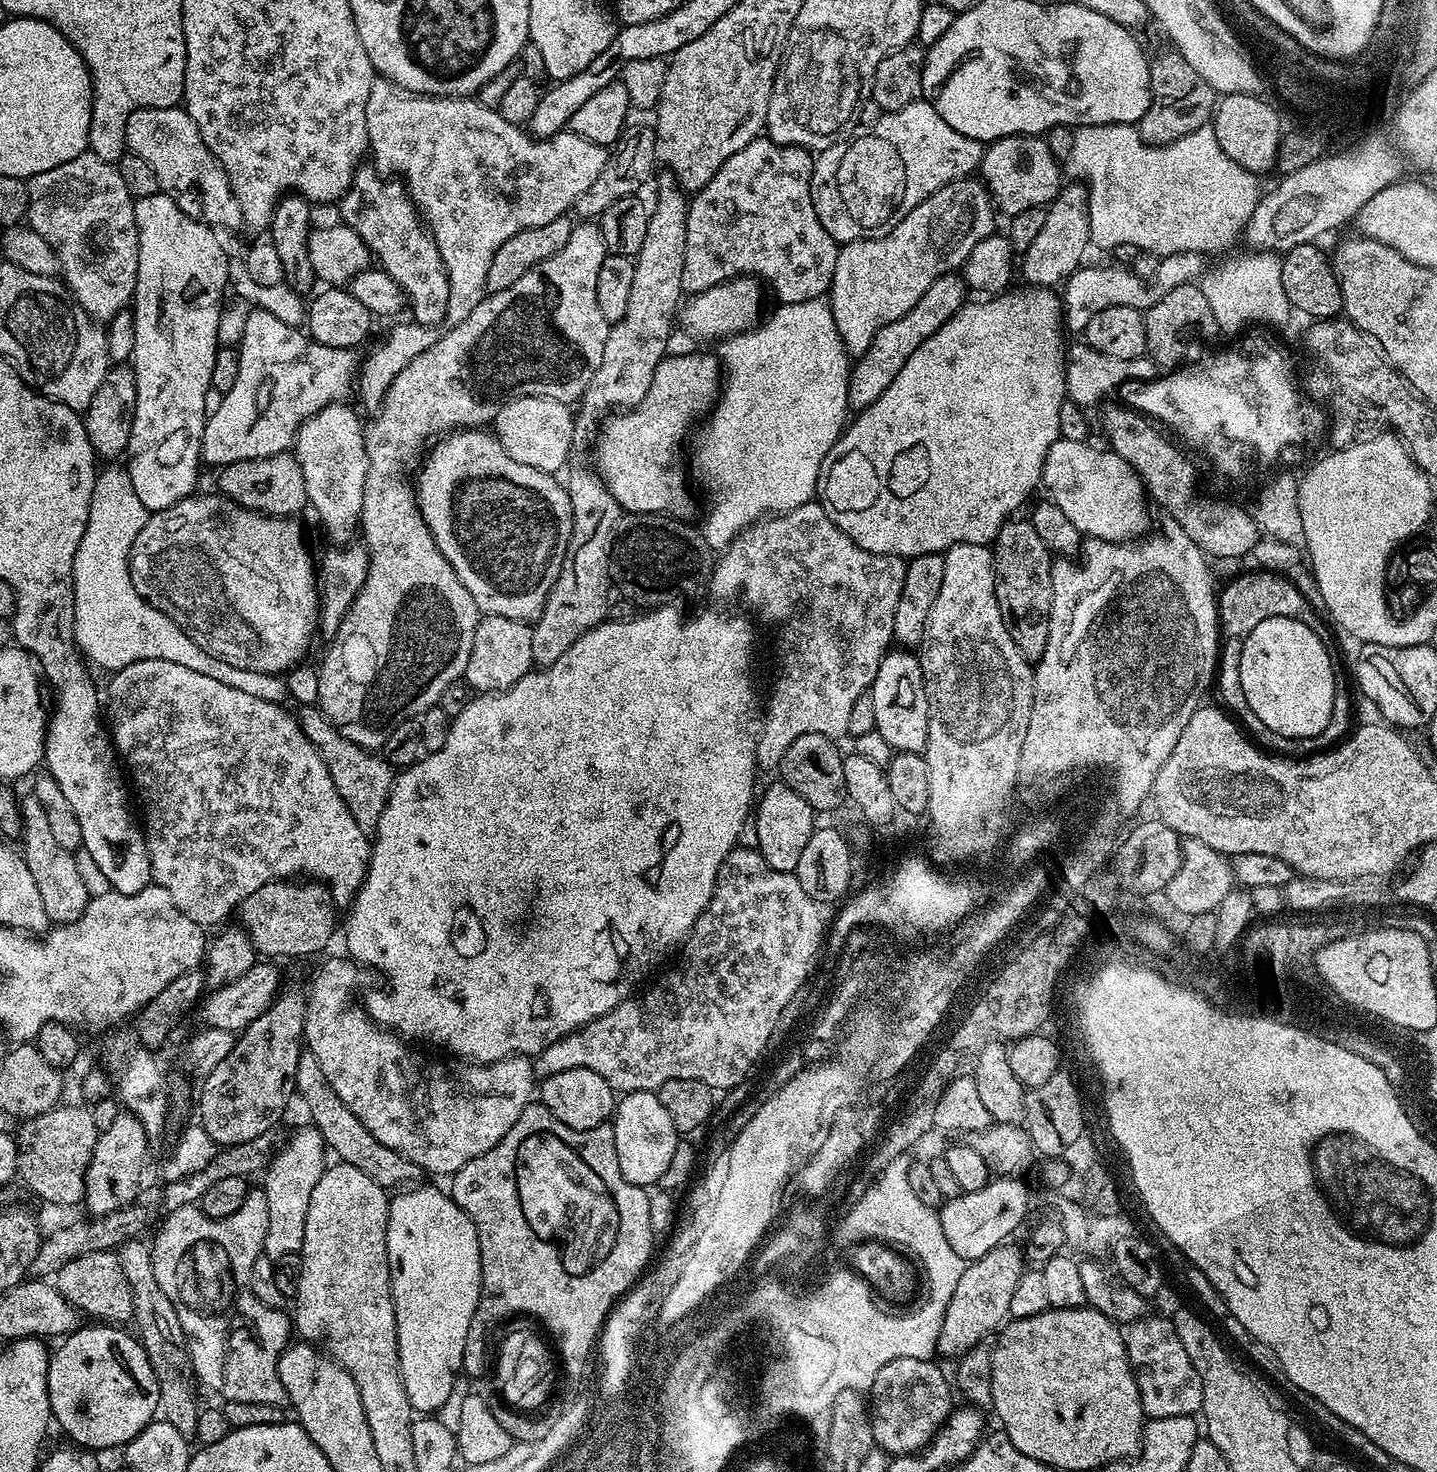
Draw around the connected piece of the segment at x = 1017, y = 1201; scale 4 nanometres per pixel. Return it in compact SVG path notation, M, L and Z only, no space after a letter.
M995 1177L982 1190L950 1197L939 1207L942 1232L954 1254L961 1260L978 1260L1009 1236L1022 1222L1030 1202L1030 1194L1019 1177Z

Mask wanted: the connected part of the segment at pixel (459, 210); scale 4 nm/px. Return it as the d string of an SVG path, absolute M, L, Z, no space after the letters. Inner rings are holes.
M376 78L376 79L373 79L373 81L372 81L372 85L371 85L371 86L370 86L370 98L369 98L369 99L368 99L368 101L367 101L367 102L366 102L366 120L372 120L372 116L376 116L376 124L372 124L372 128L376 128L376 132L372 132L372 139L371 139L371 140L376 140L376 149L374 149L374 150L373 150L373 151L371 151L371 152L380 152L380 160L384 160L384 164L388 164L388 168L408 168L408 172L420 172L420 168L436 168L436 172L440 172L440 184L438 184L438 182L436 182L436 172L432 172L432 174L430 174L430 176L432 176L432 178L430 178L430 182L420 182L420 184L418 184L418 182L416 182L416 184L414 184L414 182L412 182L412 180L404 180L404 185L405 185L405 187L406 187L406 188L407 188L407 190L408 190L408 195L409 195L409 196L410 196L410 198L411 198L411 200L412 200L412 202L413 202L413 204L414 204L414 205L415 205L415 207L416 207L416 209L417 209L417 212L418 212L418 213L419 213L419 214L420 214L420 215L421 215L421 219L422 219L422 220L423 220L423 221L424 221L424 223L425 223L425 224L427 224L427 226L428 226L428 230L429 230L429 232L430 232L430 233L431 233L431 235L432 235L432 237L433 237L433 238L434 238L434 240L435 240L435 245L436 245L436 246L438 246L438 250L439 250L439 254L441 254L441 255L442 255L442 260L443 260L443 264L444 264L444 269L445 269L445 270L446 270L446 272L447 272L447 280L448 280L448 281L449 281L449 282L450 282L450 295L449 295L449 305L450 305L450 306L458 306L458 304L464 304L464 305L463 305L463 306L471 306L471 305L473 305L473 304L477 304L477 303L478 303L478 302L480 302L480 301L481 301L481 300L483 300L483 299L484 299L484 297L485 297L485 295L486 295L486 293L487 293L487 286L486 286L486 284L487 284L487 276L488 276L488 270L489 270L489 268L490 268L490 265L491 265L491 260L488 260L488 228L484 228L484 202L488 202L488 200L490 200L490 208L494 208L494 206L496 206L496 208L500 208L500 210L502 210L502 212L500 212L500 214L506 214L506 234L518 234L518 233L519 233L519 232L520 232L520 231L522 231L522 229L524 229L524 228L525 228L525 226L526 226L526 224L527 224L527 227L529 227L529 228L533 228L533 227L534 227L534 226L546 226L546 222L554 222L554 218L558 218L558 217L559 217L559 216L562 216L562 215L565 215L565 213L567 213L567 212L568 212L568 211L569 211L569 209L571 209L571 208L572 208L572 207L573 207L573 205L575 205L575 202L576 202L576 200L577 200L577 199L578 199L578 198L579 198L579 196L581 196L581 195L582 195L582 194L586 194L586 190L590 190L590 186L594 186L594 181L595 181L595 180L596 180L596 179L598 179L598 174L602 174L602 170L603 170L603 169L604 169L604 167L605 167L605 166L606 166L606 162L607 162L607 161L608 161L608 159L609 159L609 158L610 158L610 152L609 152L609 149L608 149L608 148L607 148L607 147L605 147L605 145L603 145L603 144L595 144L595 143L594 143L594 142L590 142L590 141L589 141L589 140L587 140L587 139L586 139L586 138L582 138L582 137L581 137L581 136L579 136L579 135L578 135L578 134L574 134L574 133L573 133L573 132L572 132L572 131L570 131L570 130L565 130L565 131L563 131L563 132L559 132L559 133L558 133L558 134L554 134L554 135L553 135L553 136L546 136L546 137L543 137L543 138L533 138L533 137L532 137L532 136L531 136L531 135L529 135L529 133L528 133L528 132L527 132L527 131L525 131L525 129L524 129L524 128L523 128L523 127L521 127L521 125L518 125L518 124L511 124L511 123L510 123L510 122L506 122L506 118L502 118L502 114L501 114L501 113L500 113L500 112L499 112L499 110L497 110L497 109L495 109L495 108L487 108L487 107L486 107L486 106L482 106L482 105L481 105L481 104L480 104L480 102L479 102L479 99L476 99L476 98L457 98L457 97L455 97L455 96L434 96L434 97L431 97L431 96L418 96L418 95L416 95L416 93L414 93L414 92L405 92L405 90L404 90L404 88L403 88L403 87L402 87L402 86L398 86L398 85L397 85L397 84L396 84L396 83L394 83L394 81L393 81L393 80L386 80L386 79L383 79L383 78ZM452 168L484 168L484 198L488 198L488 200L484 200L484 198L482 198L482 196L480 196L480 198L478 198L478 196L476 196L476 198L474 198L474 196L464 196L464 194L468 194L468 190L460 190L460 192L458 192L458 184L456 184L456 172L452 172Z

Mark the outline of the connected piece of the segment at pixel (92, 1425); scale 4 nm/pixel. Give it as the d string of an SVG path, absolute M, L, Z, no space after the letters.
M81 1326L76 1332L68 1334L59 1341L60 1349L51 1353L48 1361L48 1397L50 1398L50 1406L52 1407L52 1420L60 1423L60 1428L73 1440L73 1445L79 1446L84 1450L97 1450L96 1448L116 1448L128 1444L139 1434L145 1426L152 1423L157 1415L160 1406L160 1391L158 1390L158 1382L156 1375L152 1369L152 1364L148 1360L148 1355L144 1349L144 1345L140 1343L135 1335L123 1332L120 1326L92 1326L96 1328L87 1328Z

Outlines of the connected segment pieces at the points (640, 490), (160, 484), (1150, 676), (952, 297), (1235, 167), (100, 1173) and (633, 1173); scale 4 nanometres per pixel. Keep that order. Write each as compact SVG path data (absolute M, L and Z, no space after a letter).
M713 353L672 355L665 355L658 370L654 370L648 397L636 408L607 417L594 440L594 471L628 514L659 512L688 518L692 512L692 496L684 485L684 472L676 468L676 451L688 427L700 415L711 413L722 391L722 365Z
M172 194L142 196L135 201L138 226L138 278L134 297L134 350L130 367L136 376L134 422L126 453L126 469L134 493L149 513L161 512L193 495L196 471L202 468L202 434L206 419L206 396L212 390L216 351L220 341L220 303L229 287L227 266L229 253L224 253L220 240L207 223L187 216L176 205Z
M1170 518L1165 519L1164 536L1152 536L1153 534L1145 535L1143 538L1123 544L1115 544L1110 540L1093 540L1085 539L1082 544L1082 555L1079 557L1080 564L1075 564L1077 561L1072 558L1060 558L1052 565L1053 576L1053 604L1052 612L1049 613L1049 637L1046 640L1045 652L1041 655L1040 660L1035 661L1034 676L1037 681L1045 680L1044 688L1037 691L1036 698L1032 702L1032 713L1030 714L1030 726L1026 730L1026 742L1022 742L1022 758L1020 759L1021 773L1028 774L1033 772L1041 778L1049 778L1053 776L1063 776L1064 773L1077 769L1078 766L1103 764L1104 767L1113 767L1118 776L1119 786L1125 808L1141 809L1144 804L1143 800L1153 795L1156 787L1156 779L1158 778L1158 770L1162 770L1162 766L1166 762L1166 758L1170 758L1170 754L1174 750L1174 746L1178 746L1178 738L1182 738L1182 732L1186 730L1186 722L1190 722L1189 712L1192 712L1193 704L1196 704L1196 697L1204 690L1204 685L1213 687L1214 678L1212 675L1216 672L1216 655L1220 652L1220 640L1222 641L1222 633L1220 630L1220 617L1218 615L1218 588L1217 585L1212 585L1212 572L1208 569L1210 564L1209 557L1204 555L1204 551L1194 542L1190 542L1190 534L1186 534L1186 530L1182 530L1182 526L1178 526L1178 522L1174 522Z
M947 272L945 276L940 276L933 282L930 290L926 290L926 294L922 294L922 298L918 298L918 302L914 302L914 306L906 310L902 318L898 318L898 322L890 322L890 326L882 326L882 330L874 334L868 349L851 365L848 373L849 405L856 410L871 406L886 390L886 386L894 382L898 370L906 366L906 358L910 358L910 354L914 354L914 350L918 350L918 346L923 340L930 338L934 330L950 322L950 318L958 314L958 310L966 303L969 296L970 289L965 284L963 275Z
M1099 124L1098 126L1080 126L1074 131L1074 142L1072 143L1071 167L1076 167L1076 172L1083 180L1088 189L1088 217L1090 218L1090 240L1093 245L1096 244L1104 250L1110 250L1114 246L1123 244L1133 244L1140 248L1141 253L1157 252L1157 257L1163 258L1170 254L1179 252L1199 252L1209 254L1208 252L1220 252L1223 248L1228 248L1237 239L1241 239L1244 227L1248 225L1249 218L1254 214L1256 203L1260 201L1262 187L1258 181L1257 173L1244 169L1222 150L1218 138L1215 136L1215 130L1212 126L1205 126L1178 138L1169 144L1145 144L1144 137L1131 124Z
M127 1110L120 1111L111 1126L97 1135L94 1154L86 1170L82 1201L93 1217L110 1214L136 1199L142 1187L140 1179L144 1176L144 1144L146 1137L142 1122Z
M626 1092L619 1097L611 1121L614 1143L618 1145L618 1166L622 1166L622 1178L641 1186L655 1185L666 1174L670 1158L678 1143L678 1133L670 1114L658 1102L655 1092Z

